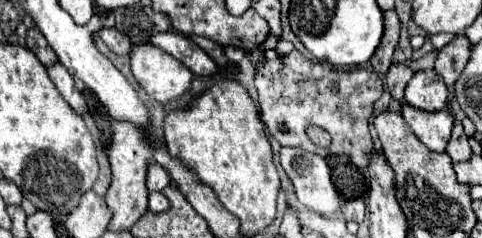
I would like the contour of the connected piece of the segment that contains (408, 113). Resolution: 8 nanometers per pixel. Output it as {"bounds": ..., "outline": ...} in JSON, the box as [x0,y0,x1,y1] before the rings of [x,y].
{"bounds":[402,104,452,152],"outline":[[[402,104],[402,116],[412,128],[412,132],[434,152],[444,152],[452,132],[452,116],[448,110],[424,112],[410,104]]]}

